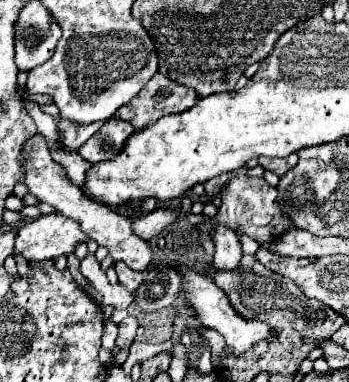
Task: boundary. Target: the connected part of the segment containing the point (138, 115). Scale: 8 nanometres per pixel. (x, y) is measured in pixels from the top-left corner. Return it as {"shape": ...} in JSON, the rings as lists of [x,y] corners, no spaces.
{"shape":[[[156,73],[128,105],[116,111],[116,119],[132,123],[134,129],[144,129],[164,115],[176,115],[194,107],[198,99],[200,97],[190,87],[178,85],[166,75]]]}

